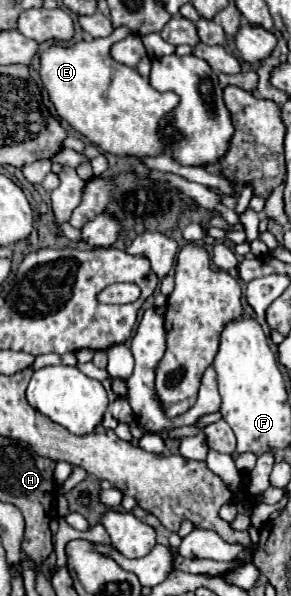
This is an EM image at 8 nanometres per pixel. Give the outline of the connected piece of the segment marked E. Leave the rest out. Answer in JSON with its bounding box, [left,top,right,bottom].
[40,27,178,155]

